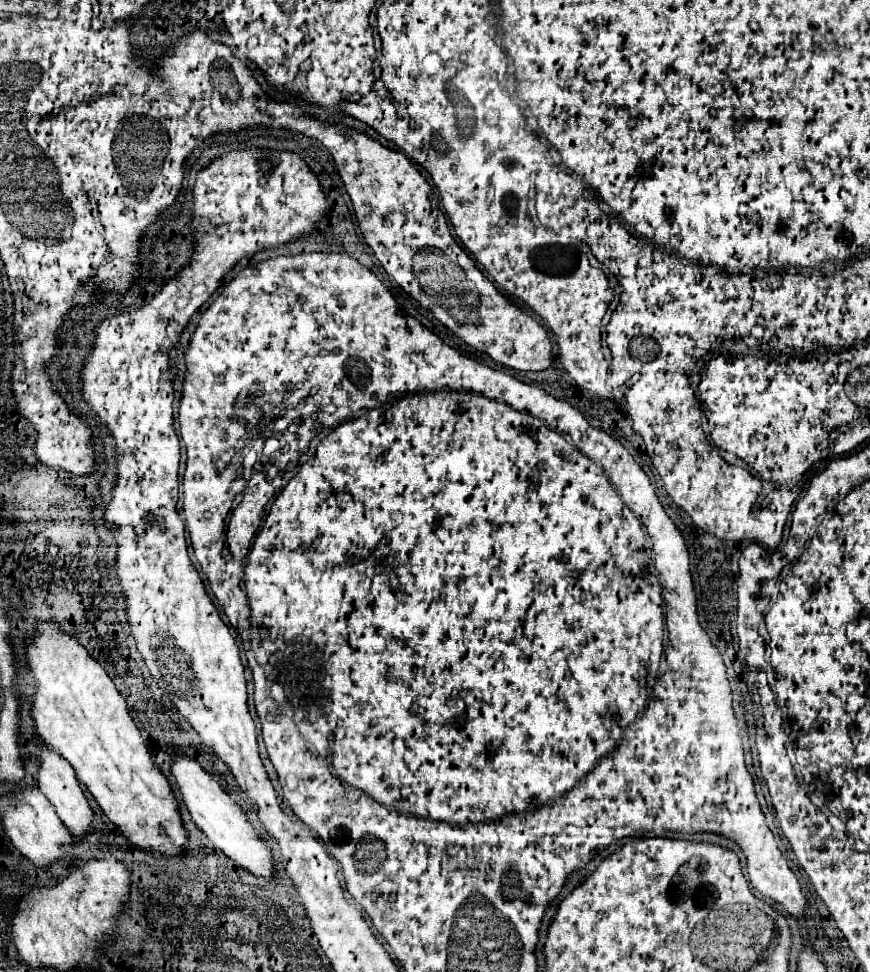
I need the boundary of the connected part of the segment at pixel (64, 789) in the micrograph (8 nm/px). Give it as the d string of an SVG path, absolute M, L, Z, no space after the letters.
M40 744L40 764L38 764L38 774L36 774L36 784L40 788L40 792L50 800L50 804L56 808L56 814L60 816L60 820L66 824L66 828L72 834L86 834L92 822L92 810L88 806L86 796L82 794L82 788L76 780L76 774L70 766L70 762L66 758L62 758L60 754L56 754L52 748L48 748L46 744Z

